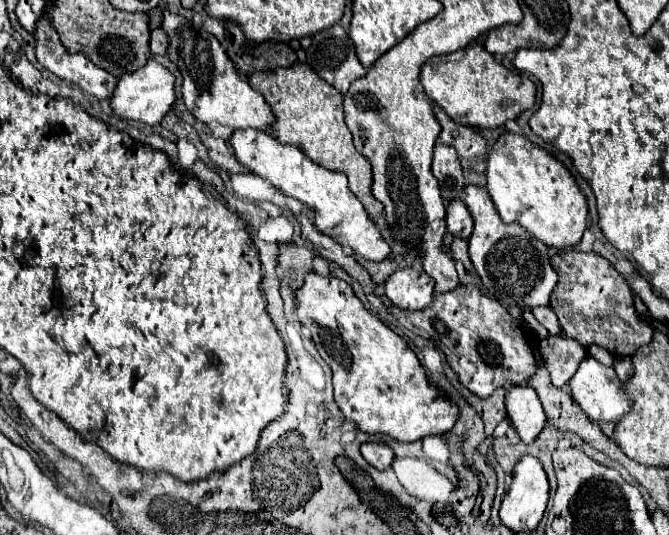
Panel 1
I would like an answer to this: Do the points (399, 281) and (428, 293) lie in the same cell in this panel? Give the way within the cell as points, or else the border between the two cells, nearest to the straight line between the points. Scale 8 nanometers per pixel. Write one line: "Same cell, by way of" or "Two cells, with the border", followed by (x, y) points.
Same cell, by way of (407, 295)

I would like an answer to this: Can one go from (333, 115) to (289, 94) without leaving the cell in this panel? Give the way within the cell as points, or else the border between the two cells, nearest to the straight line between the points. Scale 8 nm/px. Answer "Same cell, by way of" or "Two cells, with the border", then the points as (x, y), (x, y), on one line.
Same cell, by way of (309, 111)

